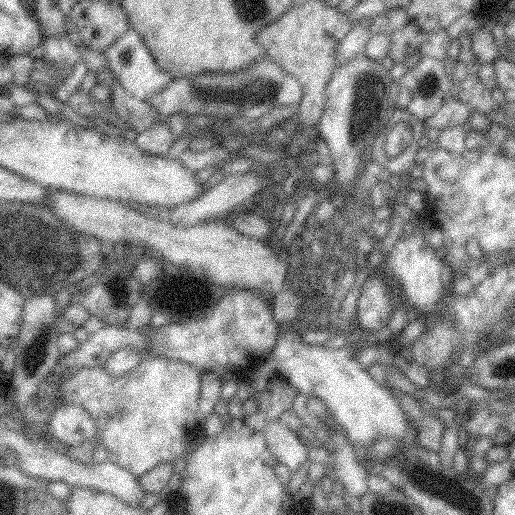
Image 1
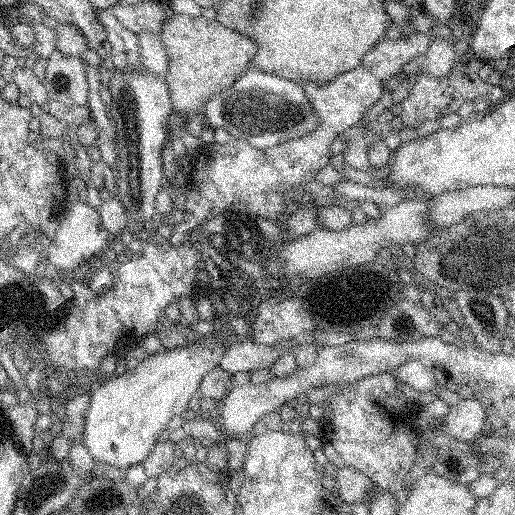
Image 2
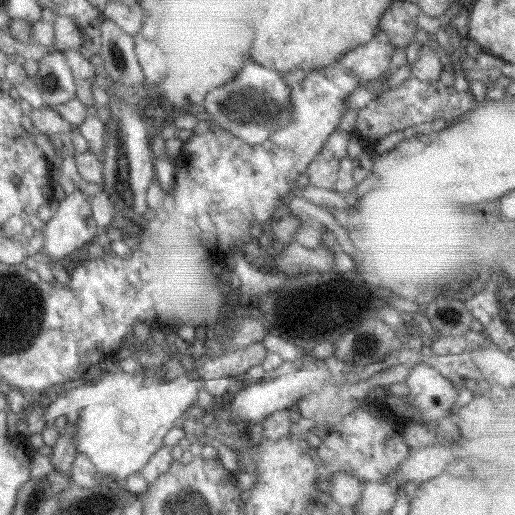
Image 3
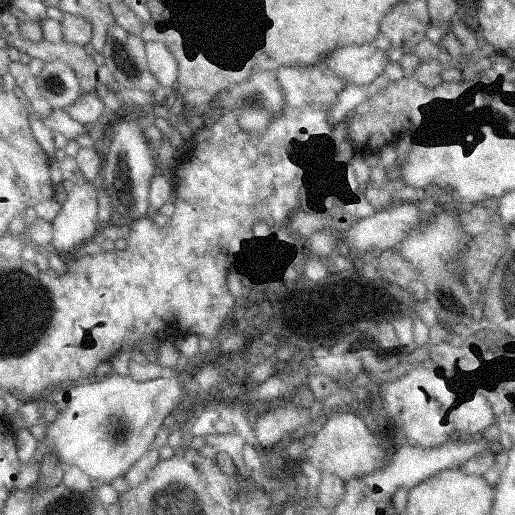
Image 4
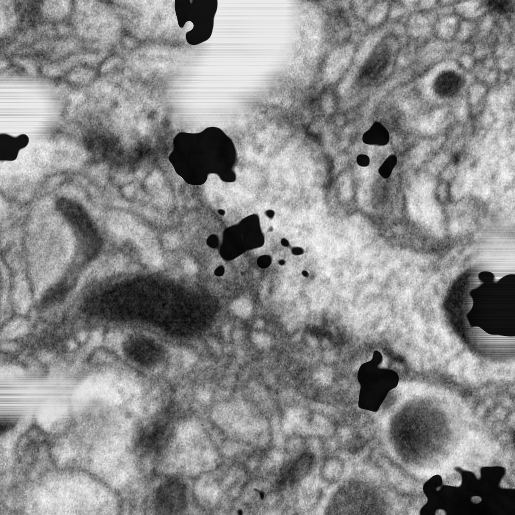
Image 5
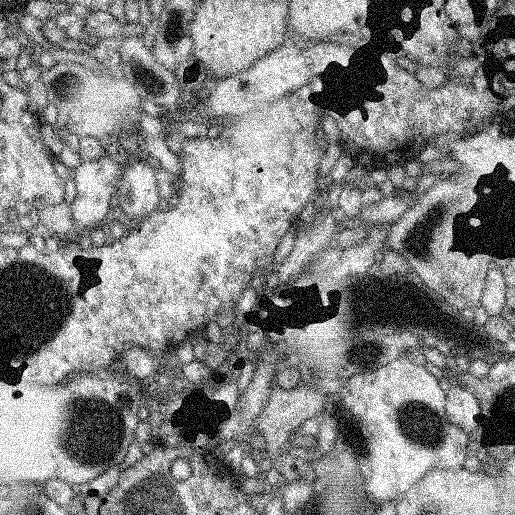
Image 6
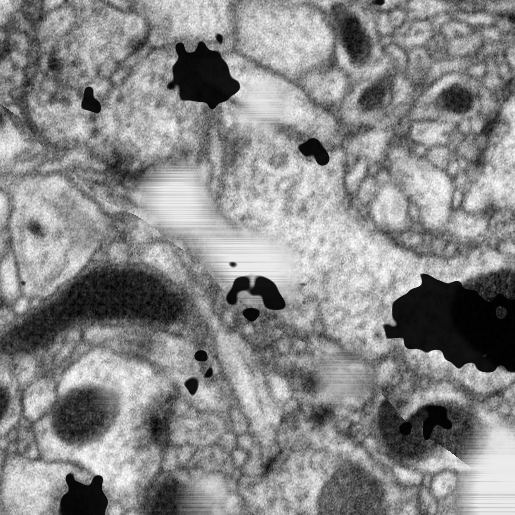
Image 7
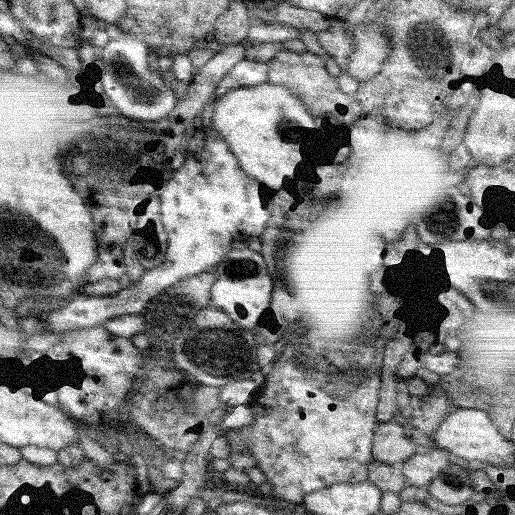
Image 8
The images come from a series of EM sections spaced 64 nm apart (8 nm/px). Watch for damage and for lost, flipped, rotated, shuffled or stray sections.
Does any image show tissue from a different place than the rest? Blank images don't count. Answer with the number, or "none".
8

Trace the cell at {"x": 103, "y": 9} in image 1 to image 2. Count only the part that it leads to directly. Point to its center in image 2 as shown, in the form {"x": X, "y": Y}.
{"x": 386, "y": 59}

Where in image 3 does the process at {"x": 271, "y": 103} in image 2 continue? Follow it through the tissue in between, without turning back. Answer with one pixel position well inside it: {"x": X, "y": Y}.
{"x": 258, "y": 102}

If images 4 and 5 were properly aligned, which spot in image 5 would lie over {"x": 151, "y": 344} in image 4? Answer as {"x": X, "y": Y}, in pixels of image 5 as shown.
{"x": 350, "y": 341}

